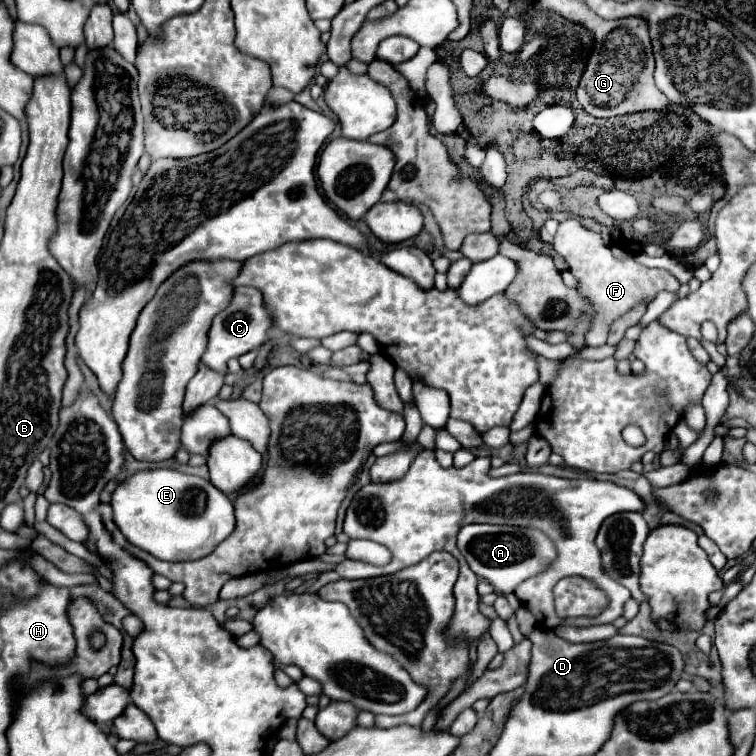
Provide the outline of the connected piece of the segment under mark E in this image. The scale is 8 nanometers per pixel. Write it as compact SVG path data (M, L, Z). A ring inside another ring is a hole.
M175 469L139 471L127 477L111 497L121 533L143 551L165 561L191 561L209 555L235 529L233 503L207 479Z

